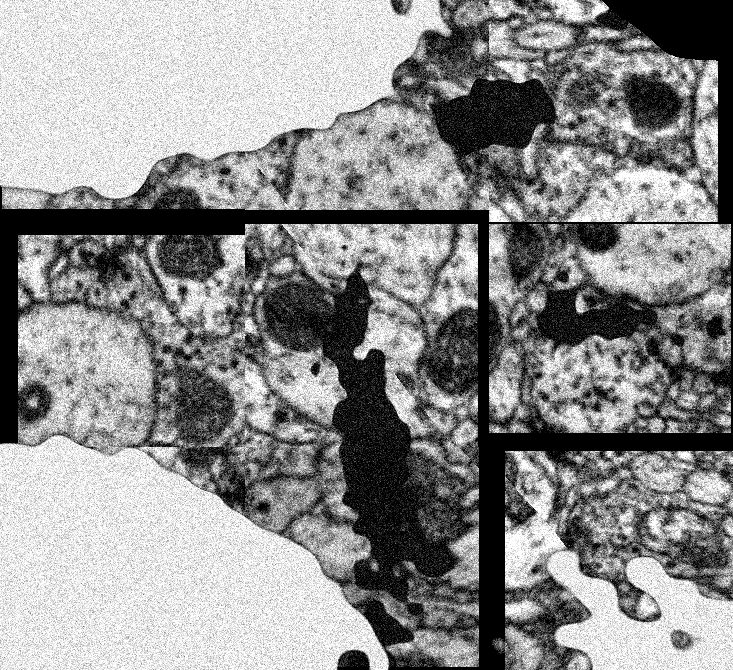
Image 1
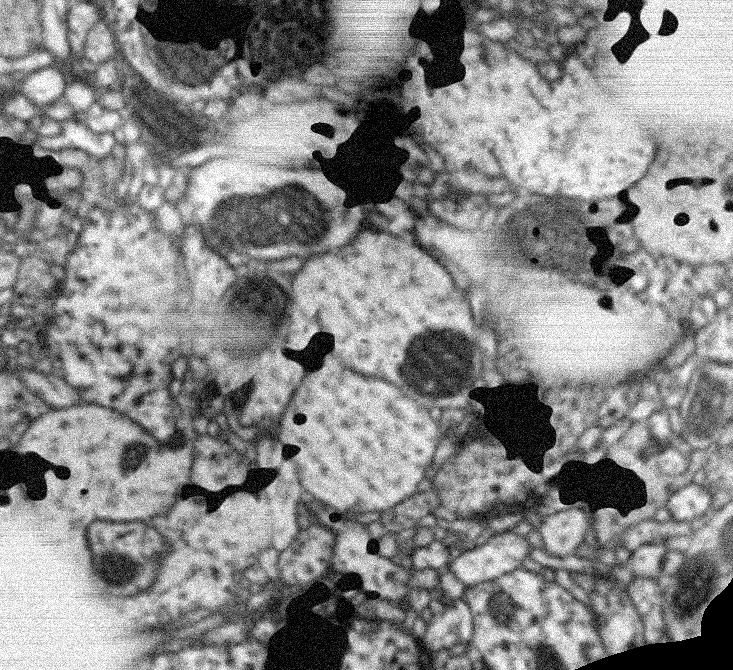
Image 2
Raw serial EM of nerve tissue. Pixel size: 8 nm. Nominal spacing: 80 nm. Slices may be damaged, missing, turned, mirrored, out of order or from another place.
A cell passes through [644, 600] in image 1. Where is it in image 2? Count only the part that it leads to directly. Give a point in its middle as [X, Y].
[46, 84]

